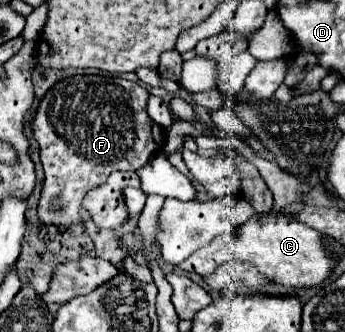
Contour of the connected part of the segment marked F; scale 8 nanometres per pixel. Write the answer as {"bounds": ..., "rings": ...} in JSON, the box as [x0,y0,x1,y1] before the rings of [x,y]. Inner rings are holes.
{"bounds":[32,76,166,224],"rings":[[[72,76],[54,84],[38,106],[32,120],[44,166],[44,186],[38,204],[42,224],[88,222],[90,212],[82,206],[86,194],[102,186],[114,170],[138,170],[166,142],[166,128],[146,114],[148,92],[118,76]],[[58,196],[64,204],[60,214],[48,212],[50,200]]]}

